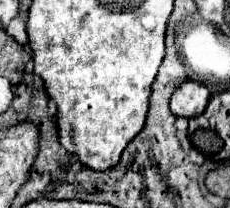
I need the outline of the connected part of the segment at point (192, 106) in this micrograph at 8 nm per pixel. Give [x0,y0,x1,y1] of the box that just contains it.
[171,79,211,117]

